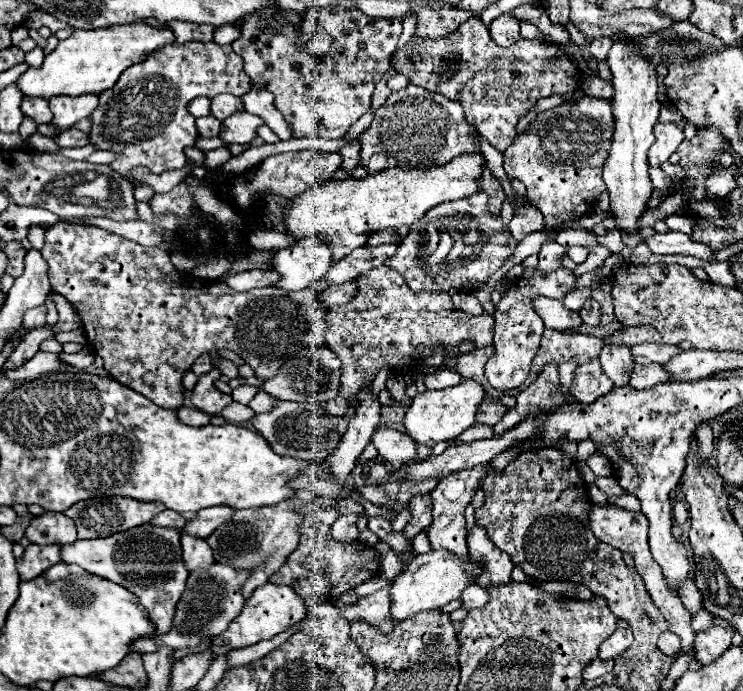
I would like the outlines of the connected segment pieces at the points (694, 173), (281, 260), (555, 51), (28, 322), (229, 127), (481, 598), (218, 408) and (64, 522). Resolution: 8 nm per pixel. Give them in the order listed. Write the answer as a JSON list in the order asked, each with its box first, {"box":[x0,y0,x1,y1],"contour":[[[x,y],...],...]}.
[{"box":[678,128,726,198],"contour":[[[700,128],[692,140],[684,140],[678,148],[680,164],[688,172],[688,180],[696,180],[696,188],[692,190],[690,198],[706,198],[704,180],[712,174],[710,162],[718,160],[716,152],[722,152],[722,142],[726,138],[716,132],[714,128]]]},{"box":[274,238,332,290],"contour":[[[302,238],[296,244],[276,252],[274,270],[280,272],[282,280],[276,286],[284,290],[300,290],[312,286],[324,278],[332,264],[332,252],[324,240]]]},{"box":[390,16,582,152],"contour":[[[470,16],[456,32],[444,38],[412,36],[412,40],[392,56],[390,66],[412,84],[460,102],[468,124],[500,152],[514,142],[518,120],[528,114],[538,100],[552,94],[574,92],[582,80],[580,70],[560,44],[520,38],[512,46],[502,48],[492,40],[480,16]]]},{"box":[24,306,46,330],"contour":[[[40,306],[40,308],[34,308],[34,310],[28,310],[26,314],[24,314],[24,328],[26,330],[32,330],[32,328],[38,328],[38,326],[44,326],[46,324],[46,320],[44,320],[44,316],[46,316],[46,306]]]},{"box":[220,112,264,144],"contour":[[[238,112],[238,114],[228,116],[222,122],[220,138],[226,144],[248,144],[256,138],[256,130],[262,124],[264,124],[264,120],[260,120],[260,116],[254,116],[248,112]]]},{"box":[462,584,490,610],"contour":[[[474,584],[474,586],[468,586],[468,588],[466,588],[466,592],[464,592],[464,596],[462,596],[462,602],[464,602],[462,606],[464,606],[466,610],[472,610],[472,608],[480,608],[480,606],[488,604],[488,600],[490,600],[488,588]]]},{"box":[190,368,232,414],"contour":[[[212,368],[208,374],[202,374],[190,394],[190,402],[194,408],[206,412],[206,414],[220,414],[228,404],[232,404],[232,396],[222,392],[216,386],[216,380],[220,378],[220,370]]]},{"box":[24,512,76,544],"contour":[[[46,512],[32,518],[24,536],[36,544],[70,544],[76,540],[76,526],[66,514]]]}]

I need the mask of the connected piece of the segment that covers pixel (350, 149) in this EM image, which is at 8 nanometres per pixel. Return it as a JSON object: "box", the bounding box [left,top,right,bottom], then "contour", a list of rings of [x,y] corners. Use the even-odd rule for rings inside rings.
{"box":[340,140,360,172],"contour":[[[354,140],[352,144],[346,144],[342,150],[340,150],[340,156],[342,156],[342,170],[344,172],[350,172],[350,170],[354,170],[356,166],[358,166],[358,162],[360,162],[360,144],[358,144],[358,140]]]}

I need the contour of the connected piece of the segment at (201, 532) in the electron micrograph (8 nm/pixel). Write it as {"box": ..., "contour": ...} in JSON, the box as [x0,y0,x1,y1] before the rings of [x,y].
{"box":[184,506,234,538],"contour":[[[216,506],[216,508],[204,508],[196,514],[194,520],[190,520],[186,526],[184,526],[184,532],[192,532],[194,536],[200,536],[200,538],[206,538],[210,536],[220,524],[228,522],[230,516],[232,516],[234,508],[230,506]]]}

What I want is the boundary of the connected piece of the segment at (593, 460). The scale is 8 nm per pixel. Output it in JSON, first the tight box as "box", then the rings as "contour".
{"box":[586,452,612,476],"contour":[[[594,452],[594,454],[586,460],[586,464],[592,468],[592,472],[594,472],[596,476],[610,476],[610,474],[612,474],[610,460],[604,458],[602,454],[596,454],[596,452]]]}

